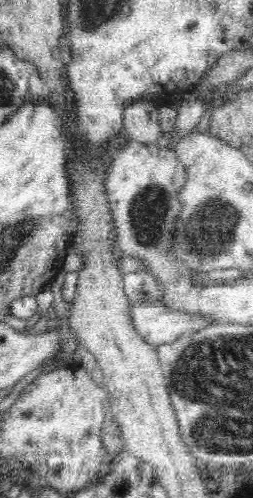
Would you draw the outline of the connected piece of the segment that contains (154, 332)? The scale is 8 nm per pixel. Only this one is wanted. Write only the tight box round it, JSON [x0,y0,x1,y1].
[131,301,218,346]

